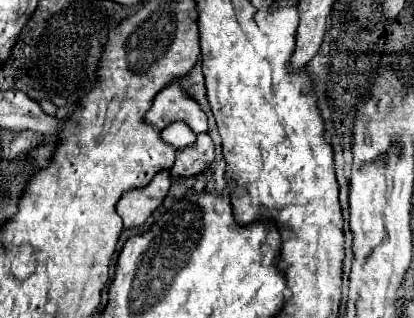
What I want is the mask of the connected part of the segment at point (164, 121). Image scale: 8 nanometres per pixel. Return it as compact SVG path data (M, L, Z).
M180 81L170 83L166 89L162 89L154 97L154 103L146 115L146 121L158 129L164 129L174 121L188 123L194 133L206 133L206 129L208 129L206 113L186 93L186 89L180 85Z

